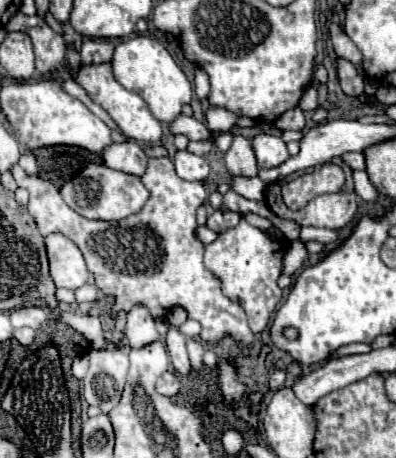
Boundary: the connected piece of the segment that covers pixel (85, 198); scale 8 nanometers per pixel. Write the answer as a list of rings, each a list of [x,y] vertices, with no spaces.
[[[88,164],[84,172],[80,172],[76,178],[68,180],[60,188],[60,194],[64,202],[84,218],[108,220],[108,222],[118,222],[122,218],[128,218],[130,214],[136,214],[138,210],[142,210],[148,198],[148,190],[142,186],[140,178],[118,170],[110,170],[104,164]]]

